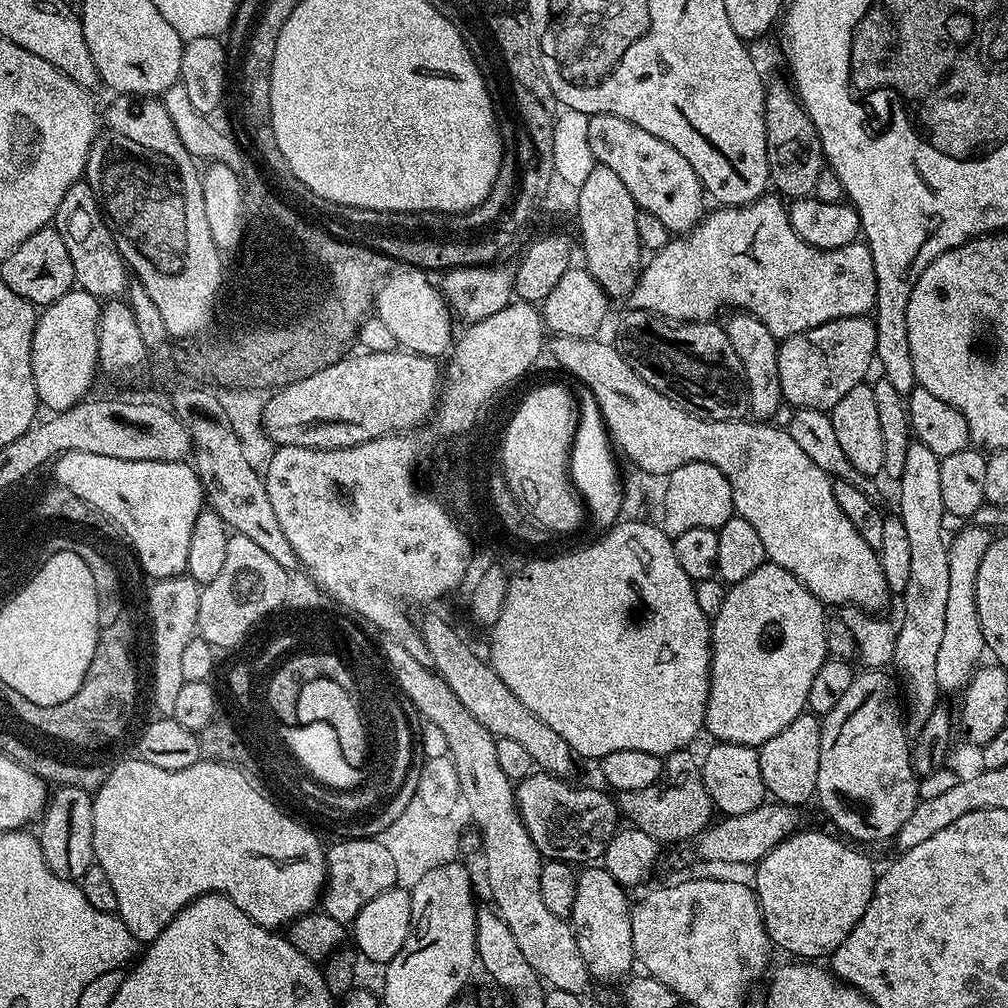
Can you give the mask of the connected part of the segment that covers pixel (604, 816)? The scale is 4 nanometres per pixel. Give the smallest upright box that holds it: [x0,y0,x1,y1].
[515,771,620,866]

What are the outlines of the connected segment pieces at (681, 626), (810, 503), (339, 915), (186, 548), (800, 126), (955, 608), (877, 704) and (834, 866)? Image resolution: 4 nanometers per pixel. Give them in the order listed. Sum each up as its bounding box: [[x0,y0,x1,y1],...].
[[490,518,712,762],[550,335,891,612],[322,839,398,925],[59,452,206,581],[764,79,826,198],[938,528,990,693],[815,670,922,841],[754,830,878,958]]

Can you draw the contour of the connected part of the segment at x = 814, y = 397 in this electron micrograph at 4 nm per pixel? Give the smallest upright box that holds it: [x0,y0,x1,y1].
[778,315,876,410]

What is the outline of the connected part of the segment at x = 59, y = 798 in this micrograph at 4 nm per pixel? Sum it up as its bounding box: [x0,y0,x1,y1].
[38,787,94,881]

